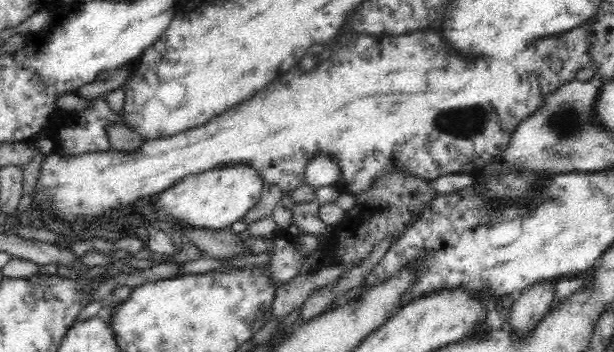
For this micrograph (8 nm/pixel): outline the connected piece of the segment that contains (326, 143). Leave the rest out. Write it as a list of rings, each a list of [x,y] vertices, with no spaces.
[[[585,21],[577,28],[573,28],[568,32],[561,35],[547,35],[534,41],[528,49],[523,50],[519,56],[515,57],[513,62],[499,62],[494,60],[478,60],[475,57],[467,58],[459,56],[460,53],[455,52],[447,45],[445,38],[439,32],[431,30],[432,26],[427,27],[420,32],[399,35],[399,36],[371,36],[371,35],[358,35],[356,40],[351,40],[344,48],[341,48],[337,53],[346,53],[347,60],[341,62],[341,57],[338,60],[325,60],[323,64],[319,64],[315,70],[311,70],[309,74],[295,74],[295,68],[289,70],[289,74],[279,76],[276,81],[270,82],[261,92],[257,92],[253,98],[247,100],[227,110],[227,112],[220,114],[213,118],[212,121],[206,122],[203,126],[186,130],[181,134],[173,135],[172,137],[153,139],[147,141],[137,151],[122,152],[114,151],[112,148],[108,151],[97,151],[93,154],[82,154],[75,156],[68,156],[61,151],[61,154],[53,154],[43,159],[43,168],[41,168],[41,176],[39,176],[39,184],[37,184],[37,206],[39,210],[45,210],[49,216],[63,220],[63,222],[77,222],[77,220],[89,220],[89,218],[97,218],[103,212],[131,204],[137,198],[143,196],[156,195],[157,192],[164,191],[173,186],[181,178],[189,177],[193,174],[205,173],[212,169],[223,169],[227,166],[244,165],[249,166],[251,169],[257,171],[261,175],[264,184],[277,184],[283,192],[294,191],[297,186],[301,186],[303,182],[303,168],[306,168],[308,163],[316,156],[317,153],[326,154],[336,161],[339,169],[341,169],[342,180],[341,184],[347,193],[359,194],[363,193],[378,177],[384,173],[405,173],[409,177],[420,177],[426,181],[435,181],[441,176],[449,174],[472,174],[480,172],[485,167],[489,166],[497,157],[500,157],[507,148],[510,138],[513,136],[515,129],[523,120],[531,116],[535,111],[541,108],[541,104],[526,104],[525,101],[529,98],[529,94],[539,94],[547,98],[551,94],[555,94],[557,89],[562,84],[567,84],[575,80],[577,73],[587,67],[592,67],[593,62],[590,61],[589,42],[587,36],[591,34],[590,28],[591,21]]]

